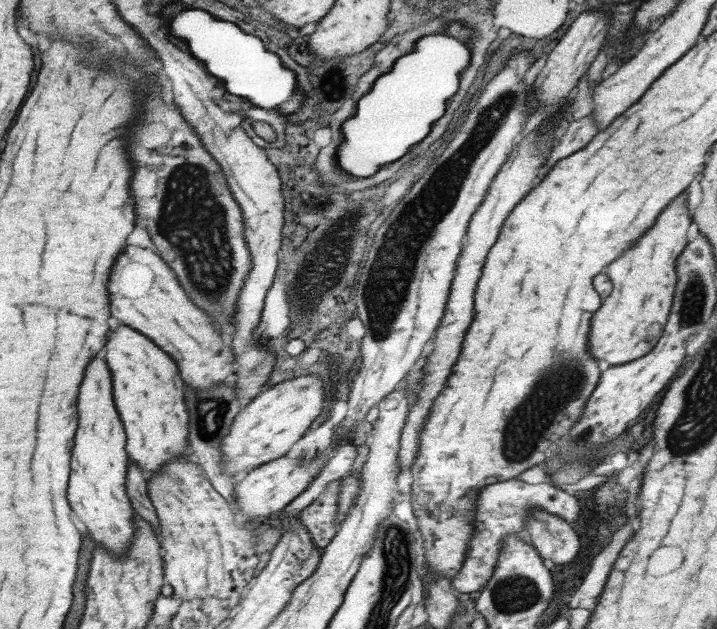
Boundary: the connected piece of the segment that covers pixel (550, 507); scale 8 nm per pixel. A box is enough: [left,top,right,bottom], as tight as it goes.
[452,479,581,594]

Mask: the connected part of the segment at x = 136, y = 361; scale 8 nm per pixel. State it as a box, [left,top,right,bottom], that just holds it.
[104,321,194,478]

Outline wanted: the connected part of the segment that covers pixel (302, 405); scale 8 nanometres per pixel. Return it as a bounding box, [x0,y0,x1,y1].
[223,373,325,474]

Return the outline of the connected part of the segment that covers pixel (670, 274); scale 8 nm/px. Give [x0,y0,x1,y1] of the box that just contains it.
[590,190,691,367]

